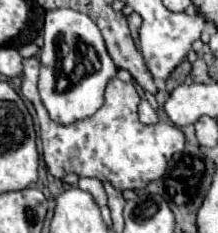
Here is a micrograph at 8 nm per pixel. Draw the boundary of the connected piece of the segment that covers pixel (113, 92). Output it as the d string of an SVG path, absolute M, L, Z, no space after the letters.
M38 58L24 60L22 94L28 100L32 100L34 110L38 114L40 138L44 144L42 156L52 176L62 178L68 172L74 172L78 176L94 176L98 180L108 180L118 190L140 190L146 188L148 182L162 178L162 174L167 170L170 156L184 149L185 136L180 128L168 124L142 124L138 120L140 96L134 84L120 82L118 78L108 80L104 104L96 114L84 120L76 120L68 126L56 124L54 120L50 120L48 110L40 100L36 88L38 70L40 70Z

